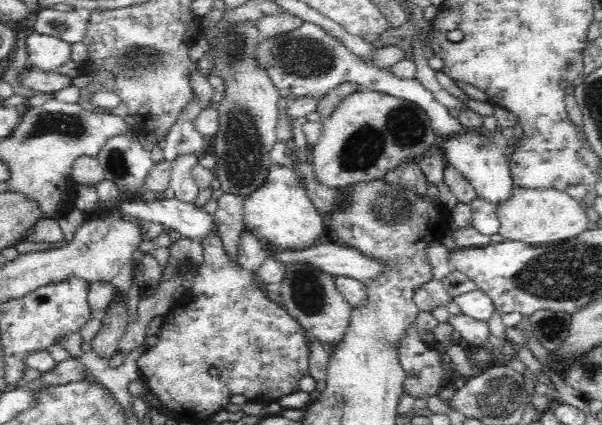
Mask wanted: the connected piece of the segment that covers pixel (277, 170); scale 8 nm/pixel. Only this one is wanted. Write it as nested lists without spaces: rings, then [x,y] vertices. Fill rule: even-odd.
[[[273,164],[266,184],[244,198],[245,228],[266,245],[285,250],[304,250],[315,247],[326,235],[326,218],[322,217],[292,169]]]

